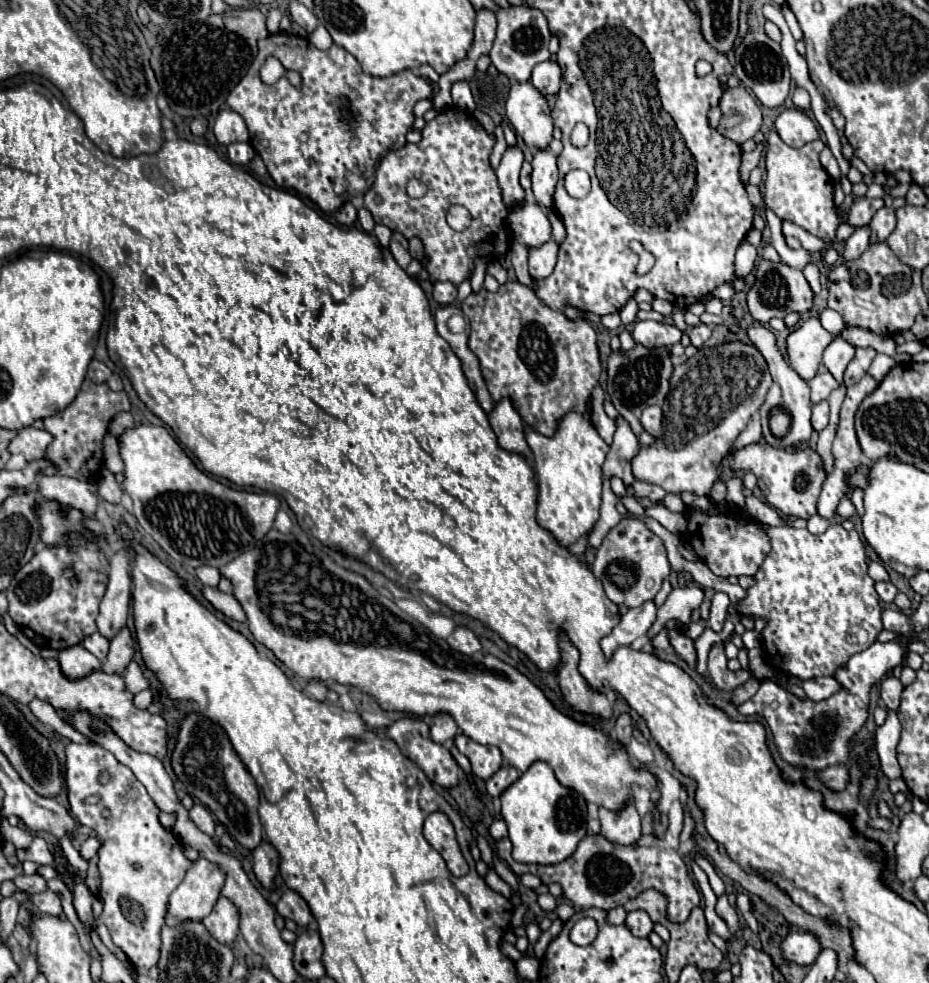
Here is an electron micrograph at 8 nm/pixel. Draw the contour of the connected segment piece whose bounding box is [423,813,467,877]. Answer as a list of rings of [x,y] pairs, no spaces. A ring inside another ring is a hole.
[[[433,813],[427,817],[423,825],[423,834],[433,849],[439,851],[439,855],[445,859],[447,869],[455,877],[467,875],[467,863],[457,845],[453,825],[449,823],[449,819],[443,813]]]

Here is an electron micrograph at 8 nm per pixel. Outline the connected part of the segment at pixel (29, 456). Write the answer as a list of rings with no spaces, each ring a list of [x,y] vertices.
[[[23,427],[9,443],[9,453],[21,453],[27,461],[37,461],[45,457],[45,449],[51,443],[51,435],[47,431],[39,431],[35,427]]]

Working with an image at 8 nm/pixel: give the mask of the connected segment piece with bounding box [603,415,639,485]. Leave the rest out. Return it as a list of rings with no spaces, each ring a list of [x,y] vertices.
[[[619,415],[615,419],[617,423],[617,431],[611,443],[611,449],[607,453],[607,459],[603,463],[603,477],[611,479],[611,477],[619,477],[623,479],[625,485],[633,483],[633,475],[631,475],[631,455],[635,455],[635,451],[639,451],[639,441],[635,437],[635,433],[631,431],[629,423]]]

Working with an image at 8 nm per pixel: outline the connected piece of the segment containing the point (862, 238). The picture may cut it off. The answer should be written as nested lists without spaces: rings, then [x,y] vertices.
[[[867,227],[855,229],[853,235],[851,235],[851,237],[845,241],[845,245],[843,245],[841,263],[849,263],[849,261],[857,259],[867,247],[869,247],[869,231],[867,231]]]

